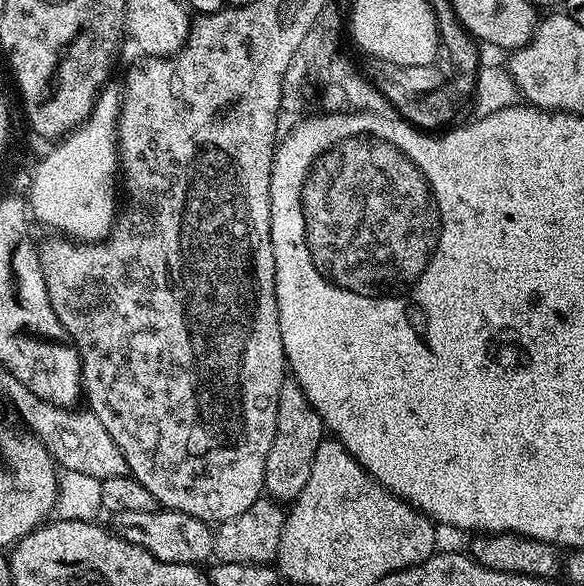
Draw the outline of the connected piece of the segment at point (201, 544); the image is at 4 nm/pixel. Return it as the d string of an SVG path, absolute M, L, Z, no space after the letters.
M157 510L150 514L136 512L117 512L111 517L111 531L134 546L142 546L154 558L171 564L203 565L207 556L214 552L214 532L207 520L199 520L190 514L171 510Z

